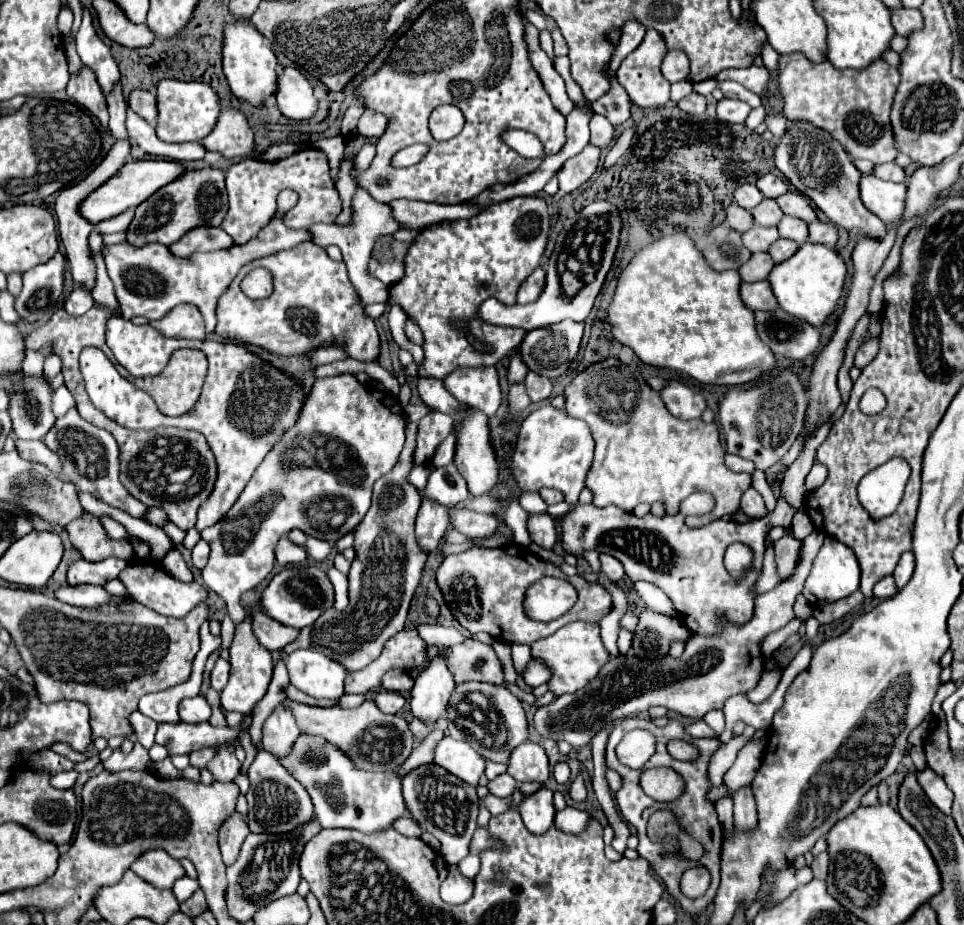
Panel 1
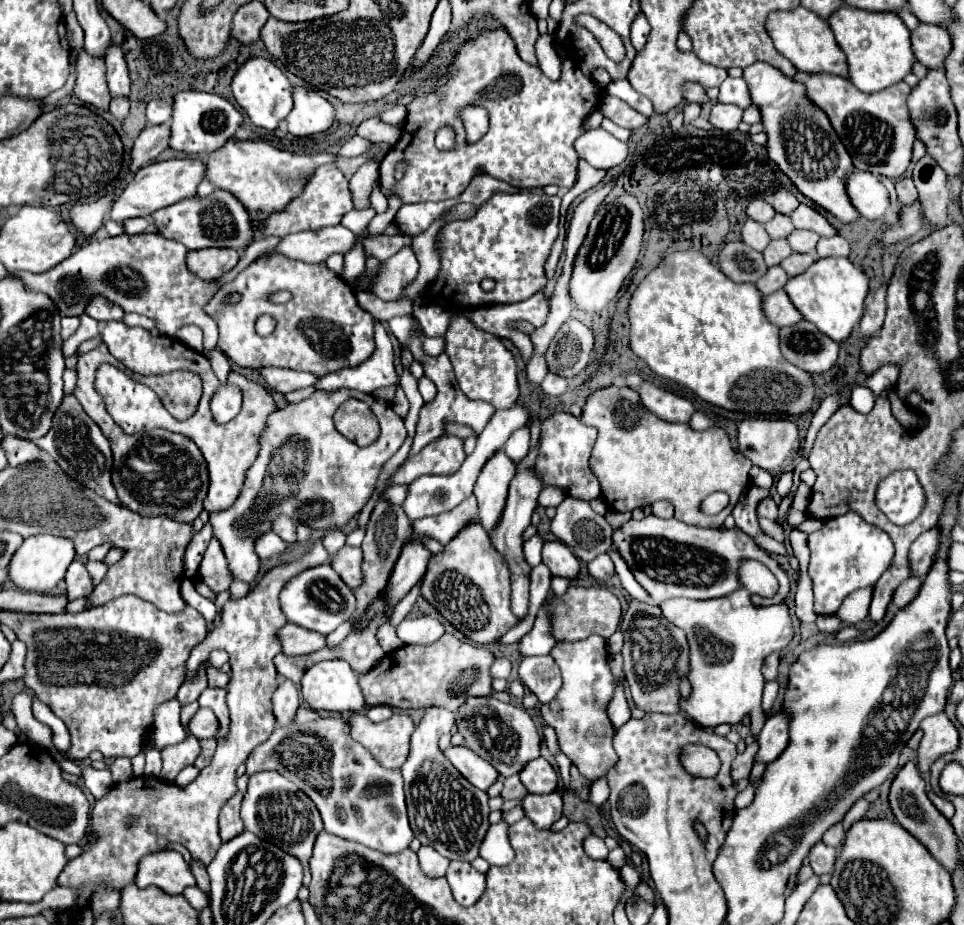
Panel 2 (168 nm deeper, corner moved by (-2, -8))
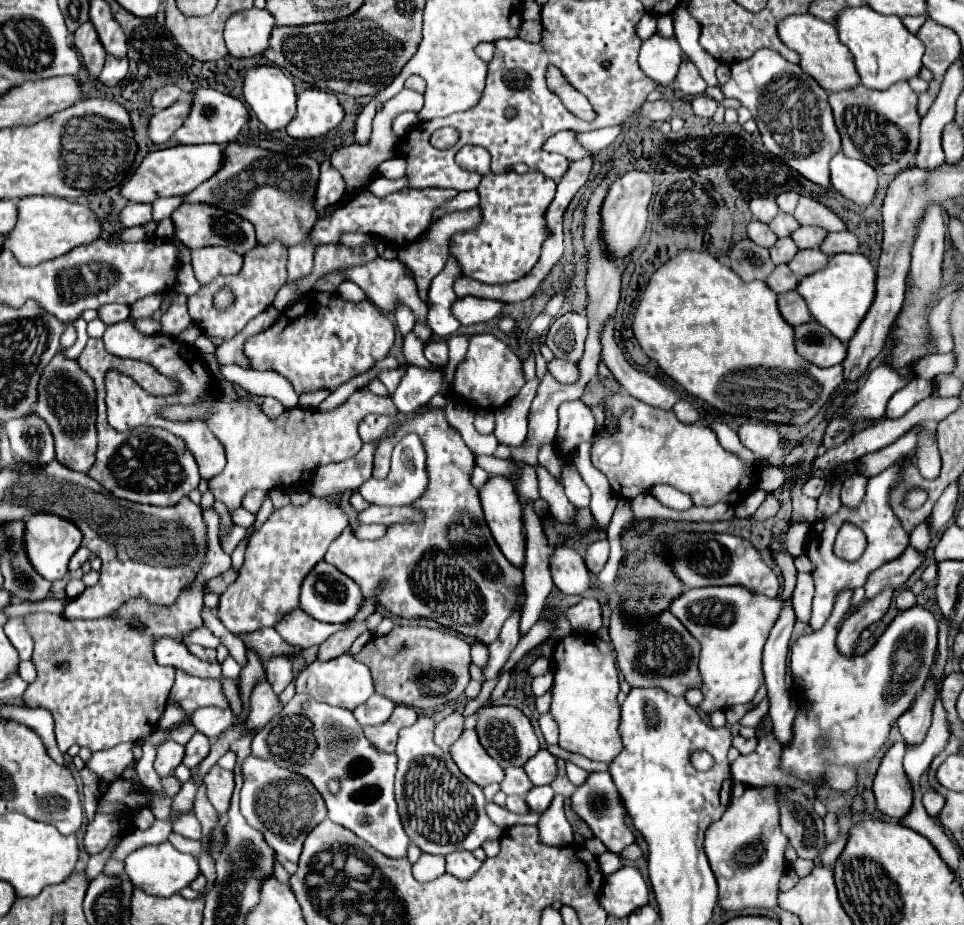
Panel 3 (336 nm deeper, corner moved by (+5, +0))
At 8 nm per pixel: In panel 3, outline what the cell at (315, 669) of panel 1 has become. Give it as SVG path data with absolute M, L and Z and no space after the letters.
M343 654L329 662L313 662L305 672L301 672L301 676L297 676L295 690L311 694L319 702L339 706L345 710L355 710L357 706L365 704L375 692L371 670L359 660L355 660L351 654Z

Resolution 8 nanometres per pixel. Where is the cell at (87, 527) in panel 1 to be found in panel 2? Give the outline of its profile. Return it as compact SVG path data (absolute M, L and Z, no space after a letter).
M88 560L88 562L86 562L86 568L88 568L94 584L98 584L98 582L104 578L104 574L108 572L108 566L106 566L104 562L92 562L92 560Z

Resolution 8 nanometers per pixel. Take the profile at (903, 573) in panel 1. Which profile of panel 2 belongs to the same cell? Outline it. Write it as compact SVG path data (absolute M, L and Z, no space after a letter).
M932 528L918 536L918 540L912 544L908 560L912 564L912 578L924 578L932 566L932 556L938 550L938 530Z

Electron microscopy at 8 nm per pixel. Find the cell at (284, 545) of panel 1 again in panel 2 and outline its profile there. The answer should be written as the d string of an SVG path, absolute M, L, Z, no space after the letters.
M266 532L264 536L258 538L256 552L262 560L272 560L272 558L280 560L288 552L288 546L274 532Z

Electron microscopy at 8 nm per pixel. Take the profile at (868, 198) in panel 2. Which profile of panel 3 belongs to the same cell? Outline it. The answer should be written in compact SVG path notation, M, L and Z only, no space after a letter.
M843 152L835 154L829 162L831 184L845 198L857 204L869 204L877 190L877 172L863 160L847 158Z

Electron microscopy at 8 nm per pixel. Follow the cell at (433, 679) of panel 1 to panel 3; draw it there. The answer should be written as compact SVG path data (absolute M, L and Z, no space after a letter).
M419 716L419 720L413 726L403 728L399 732L399 742L395 750L399 758L397 774L395 774L395 800L397 800L397 810L401 816L403 828L411 838L411 842L429 854L445 856L453 850L475 850L487 840L497 840L503 834L503 830L495 826L491 818L485 814L487 800L483 796L483 790L477 784L473 784L467 776L461 774L461 770L457 768L451 756L447 756L445 752L441 752L441 748L435 746L433 728L435 728L435 722L431 718Z

